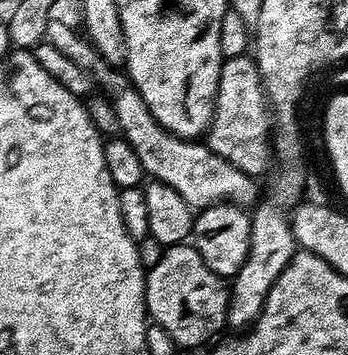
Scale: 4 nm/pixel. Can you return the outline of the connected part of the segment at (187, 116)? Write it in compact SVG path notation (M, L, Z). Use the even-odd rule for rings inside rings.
M211 19L207 33L201 43L193 49L193 55L187 59L177 59L173 67L165 67L161 63L143 67L143 61L126 63L125 72L136 91L145 99L153 119L161 123L173 135L188 139L199 139L211 128L211 117L215 113L215 96L219 90L219 76L225 60L221 51L221 29L217 29L217 21Z

